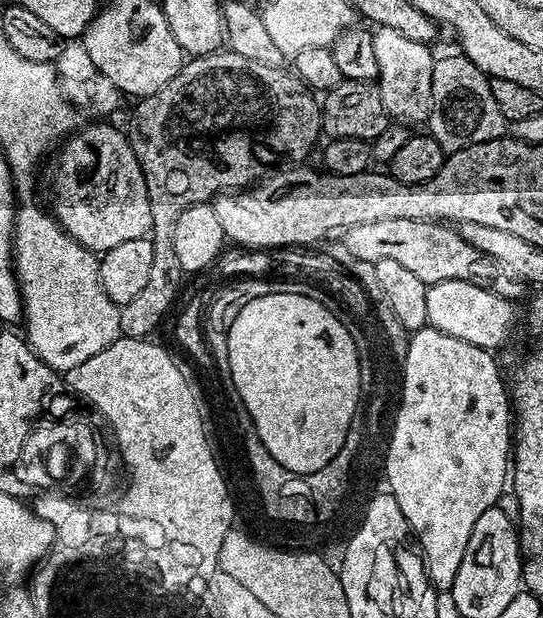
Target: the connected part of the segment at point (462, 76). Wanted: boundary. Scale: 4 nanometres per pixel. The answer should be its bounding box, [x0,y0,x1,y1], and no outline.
[427,54,507,153]

